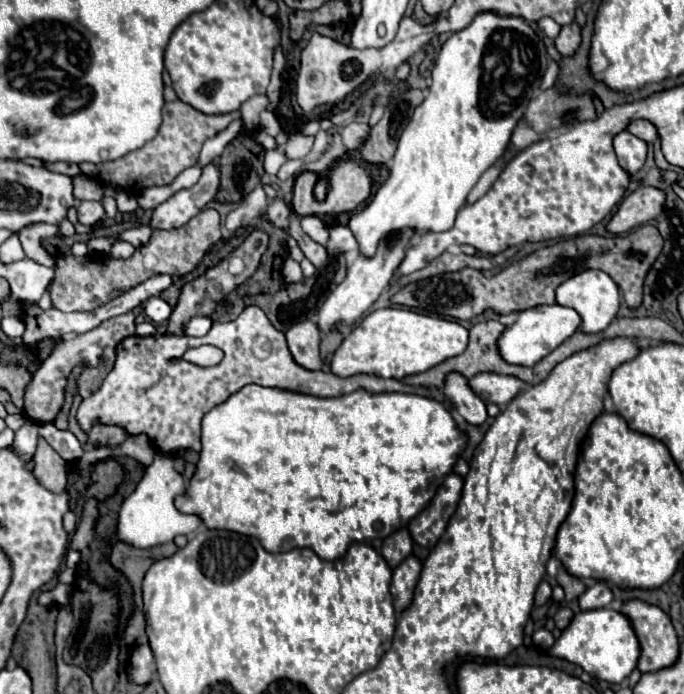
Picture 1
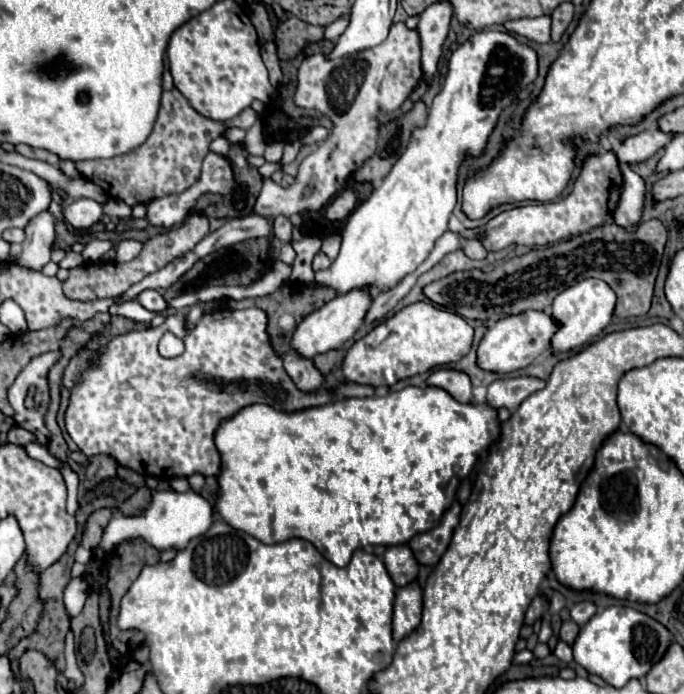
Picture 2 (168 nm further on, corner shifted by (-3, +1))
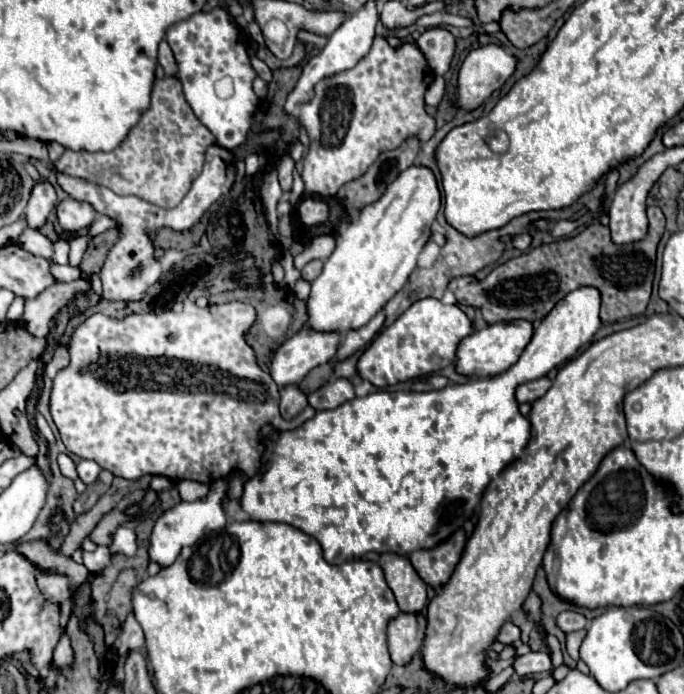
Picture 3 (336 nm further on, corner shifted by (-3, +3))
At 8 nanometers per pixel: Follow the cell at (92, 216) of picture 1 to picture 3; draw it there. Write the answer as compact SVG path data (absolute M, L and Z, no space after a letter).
M68 197L68 199L64 199L64 201L58 203L56 217L58 217L58 223L60 223L60 227L64 231L76 233L80 229L90 227L90 223L96 217L96 211L92 209L92 205Z

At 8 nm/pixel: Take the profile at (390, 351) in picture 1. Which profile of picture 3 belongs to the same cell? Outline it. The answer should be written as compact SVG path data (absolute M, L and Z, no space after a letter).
M434 297L420 299L370 343L358 361L358 373L376 387L388 387L400 381L426 377L452 365L458 343L470 333L472 323L458 305L444 305Z

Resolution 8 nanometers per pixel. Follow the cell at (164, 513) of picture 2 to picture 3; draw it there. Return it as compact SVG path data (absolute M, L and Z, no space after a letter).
M224 479L212 481L210 495L206 495L204 499L198 499L198 501L192 501L192 503L184 503L182 501L176 507L172 507L170 511L166 511L156 521L154 531L152 531L152 537L150 537L150 557L152 557L152 561L158 563L160 567L168 567L180 555L182 547L194 545L208 531L222 529L226 525L226 513L224 513L224 507L222 507L224 493L226 493Z

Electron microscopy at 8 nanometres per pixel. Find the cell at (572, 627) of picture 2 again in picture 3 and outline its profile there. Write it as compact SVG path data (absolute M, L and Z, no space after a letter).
M580 629L580 631L574 631L574 633L568 633L568 635L566 635L568 653L570 653L570 657L576 659L576 661L578 661L578 649L580 649L584 637L586 637L586 629Z

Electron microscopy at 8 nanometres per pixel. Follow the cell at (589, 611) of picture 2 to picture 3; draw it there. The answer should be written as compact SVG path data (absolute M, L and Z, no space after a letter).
M564 611L556 617L556 625L558 629L562 629L564 633L572 633L572 631L580 631L586 625L586 619L580 613L574 611Z

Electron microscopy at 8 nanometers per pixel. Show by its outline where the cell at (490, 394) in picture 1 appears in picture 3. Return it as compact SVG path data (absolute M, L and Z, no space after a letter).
M542 377L542 379L536 379L536 381L524 383L516 391L516 399L518 399L518 403L534 403L542 395L546 395L546 391L550 389L550 385L552 385L552 381L548 377Z

